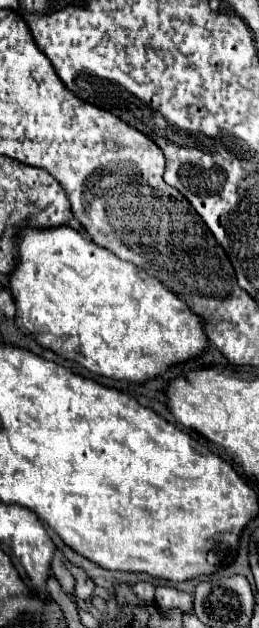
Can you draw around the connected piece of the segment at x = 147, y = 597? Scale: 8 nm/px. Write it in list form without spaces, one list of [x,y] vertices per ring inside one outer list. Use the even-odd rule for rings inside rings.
[[[136,583],[132,587],[132,591],[138,597],[138,601],[142,601],[142,603],[152,603],[154,601],[154,585],[150,585],[150,583]]]

